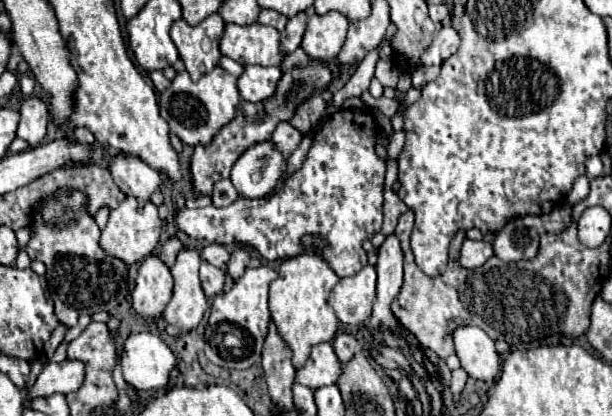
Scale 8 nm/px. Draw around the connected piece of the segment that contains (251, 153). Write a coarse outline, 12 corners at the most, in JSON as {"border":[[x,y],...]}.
{"border":[[272,140],[250,146],[230,180],[248,198],[270,194],[288,160]]}

